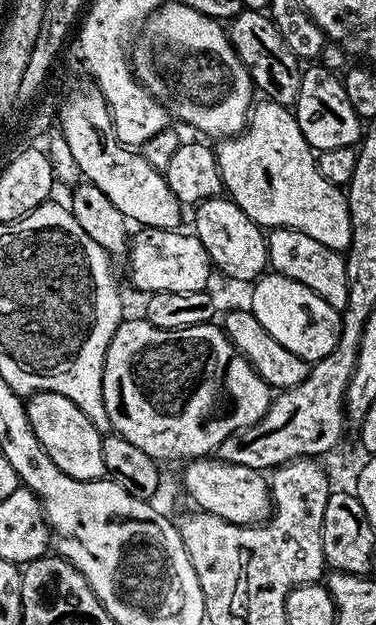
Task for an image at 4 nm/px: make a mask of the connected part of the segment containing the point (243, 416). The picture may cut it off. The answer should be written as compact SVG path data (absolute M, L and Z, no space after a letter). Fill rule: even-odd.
M128 317L121 322L104 358L102 397L115 434L130 441L130 445L138 445L142 453L154 460L191 461L211 456L226 437L254 425L264 416L273 401L273 392L215 322L167 331L158 329L147 318L139 318Z

